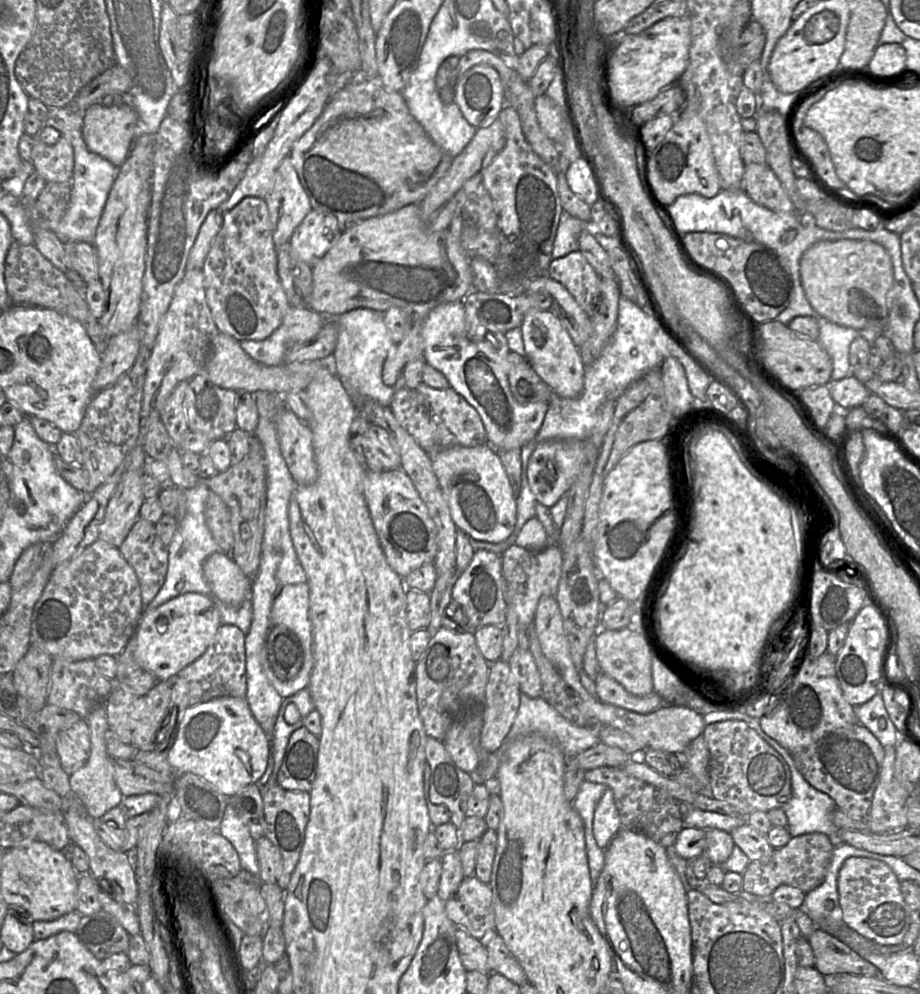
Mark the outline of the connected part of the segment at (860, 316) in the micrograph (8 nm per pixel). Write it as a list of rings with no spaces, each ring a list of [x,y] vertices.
[[[822,240],[814,243],[802,255],[800,275],[806,297],[821,316],[841,326],[861,330],[884,329],[888,319],[887,294],[894,281],[891,257],[880,244],[869,240]]]

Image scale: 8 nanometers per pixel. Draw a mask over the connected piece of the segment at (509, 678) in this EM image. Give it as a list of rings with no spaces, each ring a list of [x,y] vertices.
[[[499,659],[490,665],[483,703],[484,725],[480,747],[487,753],[497,753],[508,736],[520,706],[518,682],[508,662]]]

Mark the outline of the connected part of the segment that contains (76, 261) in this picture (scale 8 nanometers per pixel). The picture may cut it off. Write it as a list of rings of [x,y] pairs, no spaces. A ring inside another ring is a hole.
[[[66,242],[64,248],[73,269],[88,284],[100,280],[97,250],[87,242]]]

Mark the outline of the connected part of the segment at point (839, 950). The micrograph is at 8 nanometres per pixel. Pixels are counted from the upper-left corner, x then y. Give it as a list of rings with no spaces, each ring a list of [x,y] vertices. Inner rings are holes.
[[[815,930],[808,941],[815,956],[815,967],[823,976],[847,973],[861,977],[881,977],[875,965],[823,930]]]

